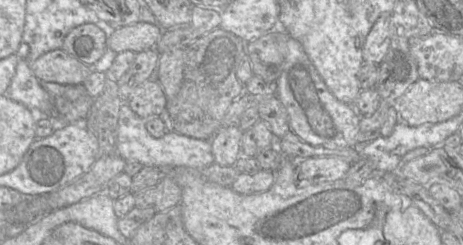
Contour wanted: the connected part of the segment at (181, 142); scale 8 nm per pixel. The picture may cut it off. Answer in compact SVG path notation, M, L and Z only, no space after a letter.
M123 103L119 110L116 152L126 162L138 162L144 167L157 167L165 171L182 167L202 171L214 163L210 140L184 136L175 131L166 132L161 138L154 138L147 131L146 120L137 115L127 103Z

